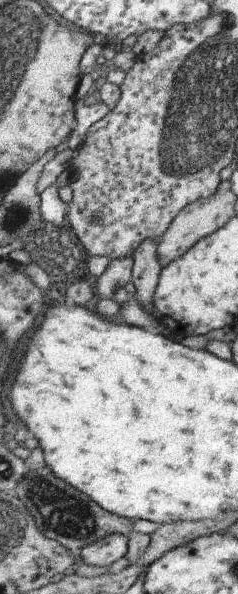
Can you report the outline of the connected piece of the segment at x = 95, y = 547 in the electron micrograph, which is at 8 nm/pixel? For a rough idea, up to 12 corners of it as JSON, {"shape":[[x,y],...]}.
{"shape":[[114,533],[85,547],[78,562],[109,566],[128,555],[128,536]]}

